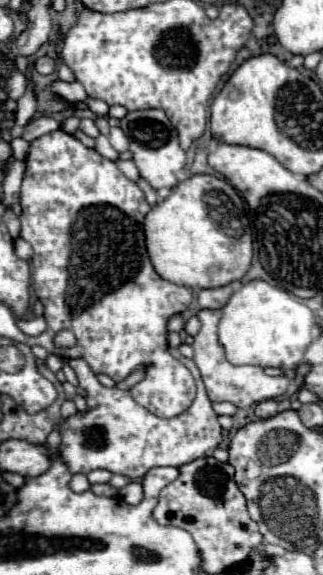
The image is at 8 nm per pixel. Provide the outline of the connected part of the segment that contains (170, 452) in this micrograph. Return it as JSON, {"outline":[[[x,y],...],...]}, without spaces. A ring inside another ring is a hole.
{"outline":[[[170,348],[170,352],[192,372],[198,386],[198,396],[192,402],[190,410],[174,418],[154,416],[146,408],[138,406],[128,390],[120,390],[118,386],[114,388],[102,386],[86,360],[82,358],[70,360],[70,366],[78,376],[80,388],[86,390],[86,412],[68,416],[64,424],[58,428],[62,436],[60,456],[72,474],[88,474],[90,470],[102,468],[112,474],[122,474],[128,476],[130,480],[138,480],[154,466],[182,466],[196,458],[206,456],[208,450],[220,446],[222,442],[220,424],[212,410],[212,402],[206,396],[196,364],[184,358],[178,352],[178,348]]]}

